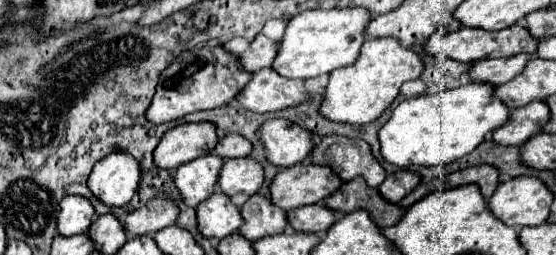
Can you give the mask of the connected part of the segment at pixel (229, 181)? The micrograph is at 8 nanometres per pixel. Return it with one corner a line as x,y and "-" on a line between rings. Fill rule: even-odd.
248,156
232,158
224,162
218,176
218,188
226,196
234,196
234,194
252,196
258,192
262,182
264,182
262,166

